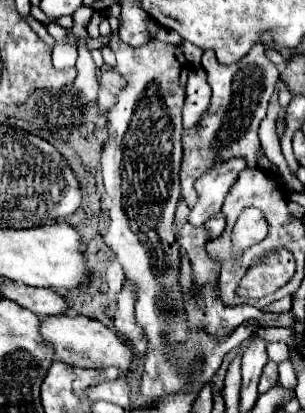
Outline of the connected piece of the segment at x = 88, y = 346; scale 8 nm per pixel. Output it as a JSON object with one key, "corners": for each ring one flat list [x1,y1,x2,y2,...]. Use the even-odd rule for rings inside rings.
{"corners":[[48,316,40,322,40,336,44,342,48,342,54,348,54,358,62,360,70,366,80,368,106,368,106,366,118,366,120,370,128,370,132,362,132,350,130,346,116,336,112,330,108,330,98,320,90,320,86,316]]}

